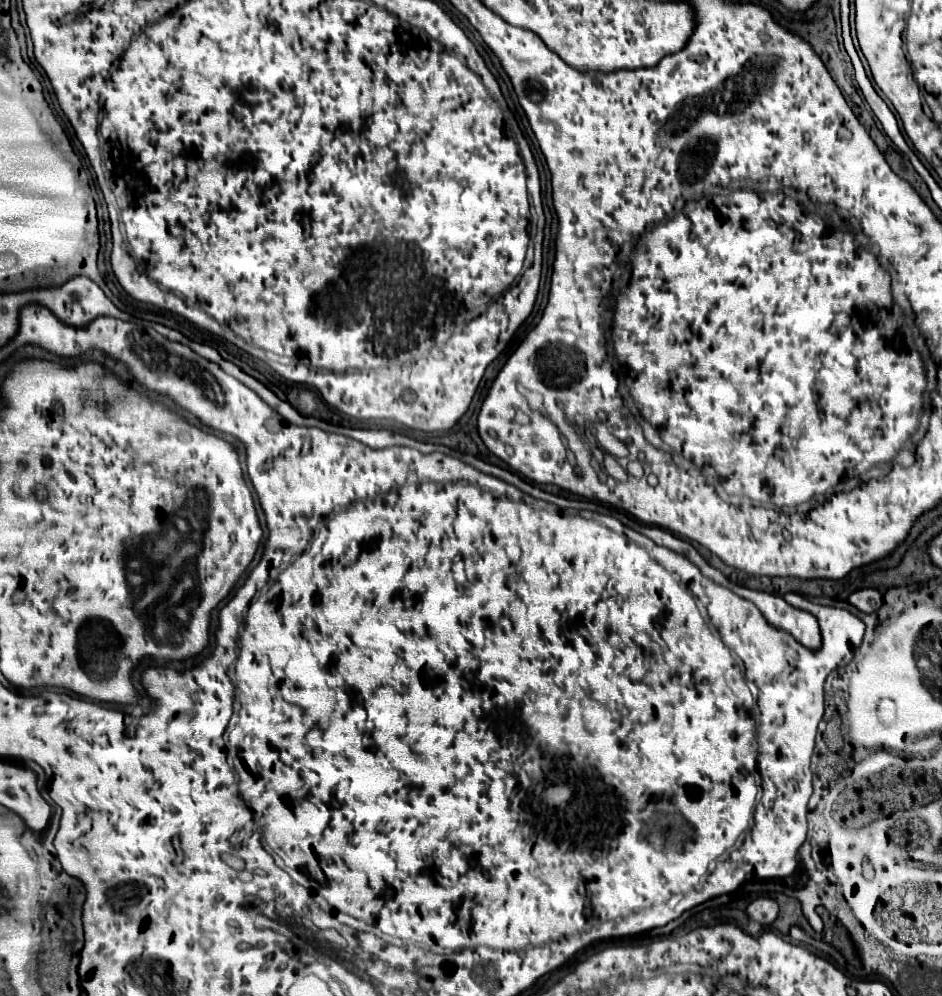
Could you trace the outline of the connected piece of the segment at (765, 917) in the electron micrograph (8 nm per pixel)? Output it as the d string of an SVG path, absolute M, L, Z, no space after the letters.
M757 898L757 900L753 900L747 906L745 912L747 912L747 916L751 920L755 920L755 922L759 922L763 926L769 926L777 918L777 910L779 910L779 906L777 906L775 900L771 900L771 898Z

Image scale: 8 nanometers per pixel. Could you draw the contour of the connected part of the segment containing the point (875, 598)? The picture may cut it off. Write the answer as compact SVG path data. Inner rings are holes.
M863 588L849 596L849 604L853 604L861 612L877 612L883 604L883 596L875 588Z

